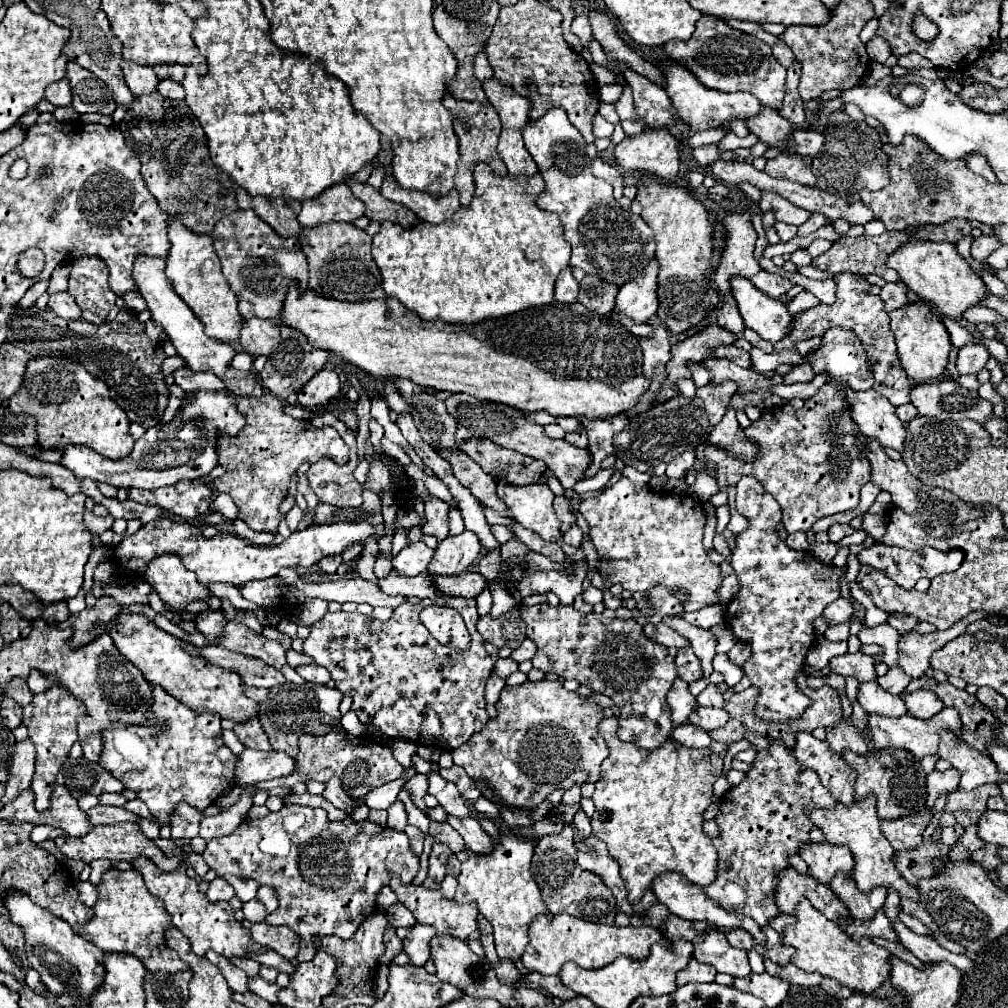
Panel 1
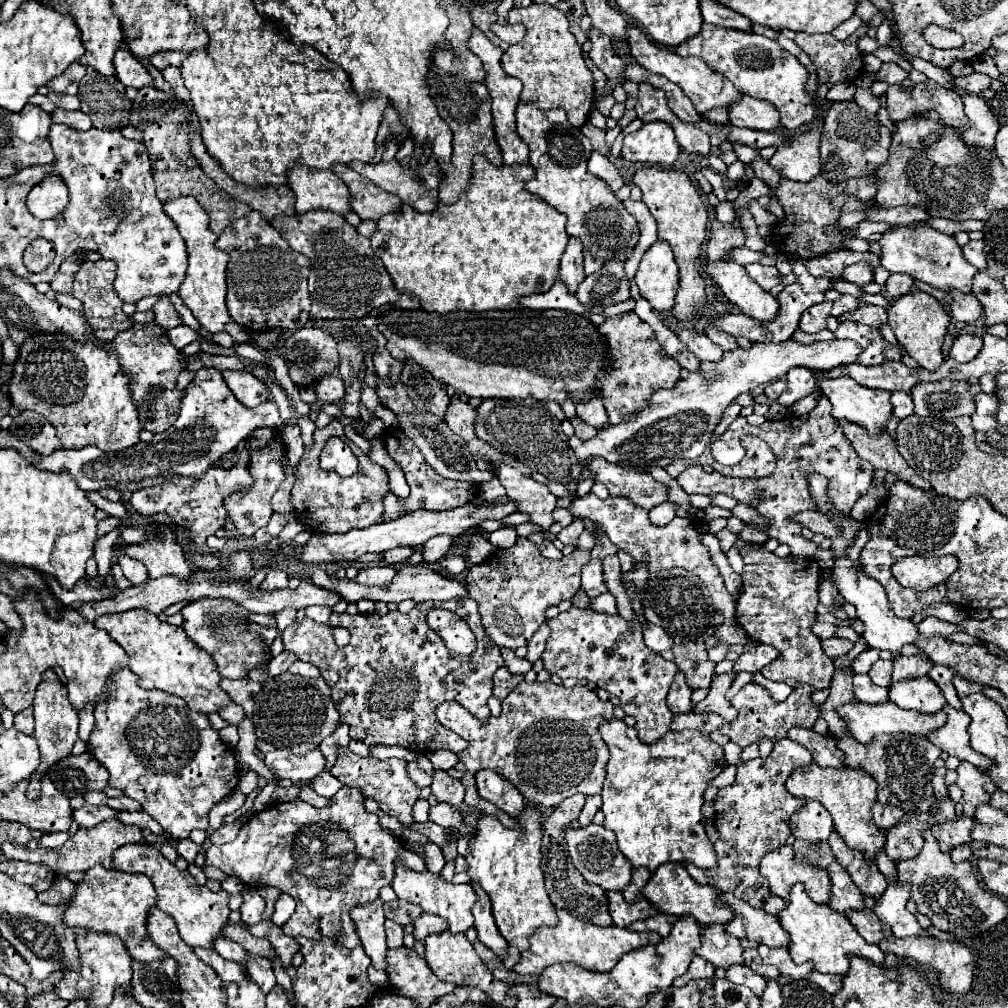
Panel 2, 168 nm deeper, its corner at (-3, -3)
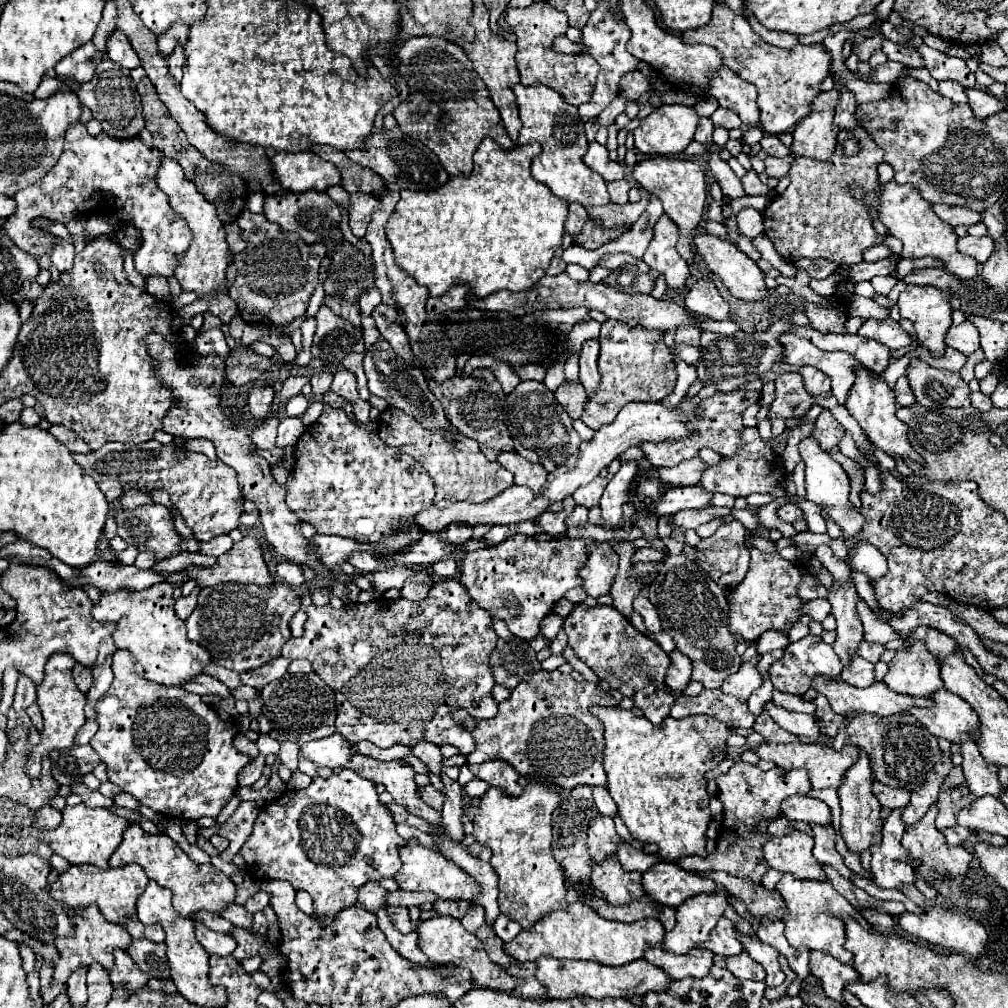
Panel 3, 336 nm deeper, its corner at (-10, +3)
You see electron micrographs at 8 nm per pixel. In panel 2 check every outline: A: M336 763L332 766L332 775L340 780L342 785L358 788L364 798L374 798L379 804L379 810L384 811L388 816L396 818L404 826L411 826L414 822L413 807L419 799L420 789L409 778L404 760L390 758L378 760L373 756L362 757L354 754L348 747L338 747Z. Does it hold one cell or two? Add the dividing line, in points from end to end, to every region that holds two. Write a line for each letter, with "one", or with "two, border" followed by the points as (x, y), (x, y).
A: one

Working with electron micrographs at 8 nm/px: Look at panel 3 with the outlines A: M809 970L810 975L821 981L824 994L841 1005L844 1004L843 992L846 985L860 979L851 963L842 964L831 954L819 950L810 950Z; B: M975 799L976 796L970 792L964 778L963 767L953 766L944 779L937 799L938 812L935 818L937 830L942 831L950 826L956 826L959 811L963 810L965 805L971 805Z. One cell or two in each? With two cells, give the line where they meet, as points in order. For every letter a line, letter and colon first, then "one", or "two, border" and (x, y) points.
A: one
B: one

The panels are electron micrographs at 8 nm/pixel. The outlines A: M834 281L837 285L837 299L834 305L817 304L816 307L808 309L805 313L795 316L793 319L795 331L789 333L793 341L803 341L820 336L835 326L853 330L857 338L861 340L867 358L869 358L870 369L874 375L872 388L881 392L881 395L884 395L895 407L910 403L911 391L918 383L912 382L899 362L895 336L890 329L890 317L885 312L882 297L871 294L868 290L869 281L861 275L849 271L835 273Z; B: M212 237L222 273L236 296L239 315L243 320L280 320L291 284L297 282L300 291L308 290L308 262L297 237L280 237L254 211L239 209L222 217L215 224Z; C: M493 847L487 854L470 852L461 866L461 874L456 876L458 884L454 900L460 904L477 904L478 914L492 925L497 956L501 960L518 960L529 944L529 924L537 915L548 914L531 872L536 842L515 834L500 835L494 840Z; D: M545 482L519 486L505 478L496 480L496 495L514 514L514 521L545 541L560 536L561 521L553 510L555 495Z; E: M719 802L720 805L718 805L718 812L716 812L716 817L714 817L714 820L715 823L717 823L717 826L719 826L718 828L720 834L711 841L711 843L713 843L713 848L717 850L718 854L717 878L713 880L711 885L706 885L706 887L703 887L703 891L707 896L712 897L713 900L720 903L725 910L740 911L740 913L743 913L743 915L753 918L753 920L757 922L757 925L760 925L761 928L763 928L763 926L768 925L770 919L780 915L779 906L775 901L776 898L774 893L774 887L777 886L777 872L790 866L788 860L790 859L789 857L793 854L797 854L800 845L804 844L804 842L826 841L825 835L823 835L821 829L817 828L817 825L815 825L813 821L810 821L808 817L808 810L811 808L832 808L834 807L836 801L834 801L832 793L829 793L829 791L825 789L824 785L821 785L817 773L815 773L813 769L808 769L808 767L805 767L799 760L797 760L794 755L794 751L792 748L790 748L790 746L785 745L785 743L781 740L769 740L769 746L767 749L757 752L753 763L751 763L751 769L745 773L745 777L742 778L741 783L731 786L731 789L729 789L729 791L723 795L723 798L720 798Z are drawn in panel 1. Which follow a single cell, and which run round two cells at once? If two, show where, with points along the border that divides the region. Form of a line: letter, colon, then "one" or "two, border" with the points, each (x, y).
A: one
B: one
C: one
D: one
E: one

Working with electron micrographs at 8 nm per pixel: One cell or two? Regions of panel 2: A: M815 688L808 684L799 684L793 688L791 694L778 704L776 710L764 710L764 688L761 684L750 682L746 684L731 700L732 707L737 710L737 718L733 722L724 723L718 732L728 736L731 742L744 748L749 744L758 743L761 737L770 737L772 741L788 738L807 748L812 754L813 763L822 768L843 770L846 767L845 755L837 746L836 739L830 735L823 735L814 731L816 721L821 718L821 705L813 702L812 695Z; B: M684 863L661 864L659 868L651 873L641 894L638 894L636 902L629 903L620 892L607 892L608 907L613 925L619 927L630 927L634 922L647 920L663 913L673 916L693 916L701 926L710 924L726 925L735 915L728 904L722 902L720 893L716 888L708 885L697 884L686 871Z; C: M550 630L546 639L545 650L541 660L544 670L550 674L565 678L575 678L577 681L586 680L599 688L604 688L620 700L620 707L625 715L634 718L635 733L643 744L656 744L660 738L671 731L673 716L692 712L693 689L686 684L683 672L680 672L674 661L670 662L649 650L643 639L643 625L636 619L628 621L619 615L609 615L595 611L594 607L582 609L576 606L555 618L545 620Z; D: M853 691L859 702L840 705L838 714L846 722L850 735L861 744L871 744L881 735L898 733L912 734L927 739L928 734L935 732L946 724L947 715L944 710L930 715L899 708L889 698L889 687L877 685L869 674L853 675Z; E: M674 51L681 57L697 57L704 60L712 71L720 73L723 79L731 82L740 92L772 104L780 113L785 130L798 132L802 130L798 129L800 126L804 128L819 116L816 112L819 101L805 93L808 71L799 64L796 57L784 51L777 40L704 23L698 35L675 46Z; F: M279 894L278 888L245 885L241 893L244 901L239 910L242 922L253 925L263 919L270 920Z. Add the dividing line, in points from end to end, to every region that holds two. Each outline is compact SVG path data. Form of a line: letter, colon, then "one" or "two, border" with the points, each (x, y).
A: two, border (813, 729), (793, 726), (787, 731), (787, 737)
B: two, border (642, 893), (651, 902), (661, 912)
C: two, border (678, 670), (673, 676), (673, 680), (665, 695), (667, 707), (675, 714)
D: two, border (891, 701), (884, 703), (859, 702)
E: one
F: two, border (257, 886), (256, 891), (265, 903), (263, 918)

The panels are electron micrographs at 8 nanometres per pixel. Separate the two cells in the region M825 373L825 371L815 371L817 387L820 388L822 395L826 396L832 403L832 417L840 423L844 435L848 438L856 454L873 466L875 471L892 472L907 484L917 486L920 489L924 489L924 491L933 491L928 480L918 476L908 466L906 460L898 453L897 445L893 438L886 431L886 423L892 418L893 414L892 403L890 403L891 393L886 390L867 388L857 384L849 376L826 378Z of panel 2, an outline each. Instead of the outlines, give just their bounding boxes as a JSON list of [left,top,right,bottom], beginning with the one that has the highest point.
[[815,371,893,436],[840,421,933,491]]

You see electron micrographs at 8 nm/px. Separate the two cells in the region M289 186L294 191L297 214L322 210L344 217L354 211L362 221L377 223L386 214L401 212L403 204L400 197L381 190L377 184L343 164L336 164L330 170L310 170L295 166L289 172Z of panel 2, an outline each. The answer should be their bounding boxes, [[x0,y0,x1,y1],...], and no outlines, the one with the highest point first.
[[331,164,403,223],[289,166,353,216]]

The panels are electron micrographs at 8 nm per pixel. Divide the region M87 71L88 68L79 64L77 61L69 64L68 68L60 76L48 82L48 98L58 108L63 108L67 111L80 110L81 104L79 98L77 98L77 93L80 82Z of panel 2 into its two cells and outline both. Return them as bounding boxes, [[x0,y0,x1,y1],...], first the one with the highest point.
[[48,61,88,96],[47,92,80,110]]

